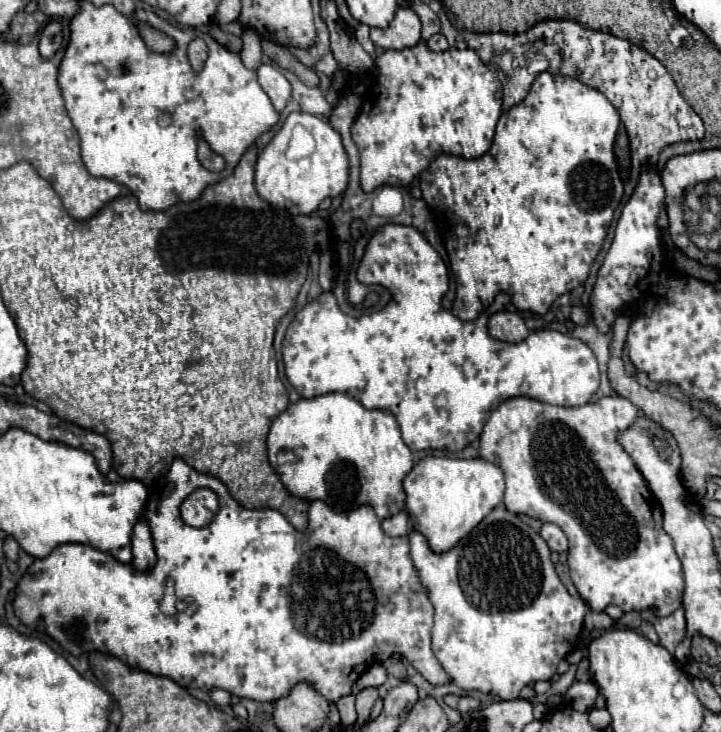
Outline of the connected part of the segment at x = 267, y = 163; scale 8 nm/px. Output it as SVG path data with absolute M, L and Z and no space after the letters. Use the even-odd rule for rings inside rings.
M292 112L276 136L258 154L254 188L266 202L286 208L292 214L312 214L326 198L340 196L348 186L348 154L340 134L330 122L306 114ZM298 128L300 136L298 136Z

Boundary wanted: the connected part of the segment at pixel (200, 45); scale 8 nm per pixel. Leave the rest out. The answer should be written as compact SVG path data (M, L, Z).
M194 39L188 45L188 59L190 64L192 64L192 68L198 72L200 68L203 68L203 65L208 57L208 49L205 42L200 39Z

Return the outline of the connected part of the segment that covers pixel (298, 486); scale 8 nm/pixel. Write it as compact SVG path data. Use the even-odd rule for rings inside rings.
M334 392L310 400L300 398L290 404L272 422L268 458L292 496L324 500L334 510L370 504L380 520L406 508L402 480L414 462L394 414L380 408L368 410L346 394Z

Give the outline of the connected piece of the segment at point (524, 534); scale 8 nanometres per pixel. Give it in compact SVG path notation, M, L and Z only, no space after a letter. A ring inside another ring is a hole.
M498 506L448 552L434 552L416 528L408 538L412 562L436 610L432 650L456 686L516 700L524 686L556 674L558 662L576 644L588 606L568 594L538 532Z

